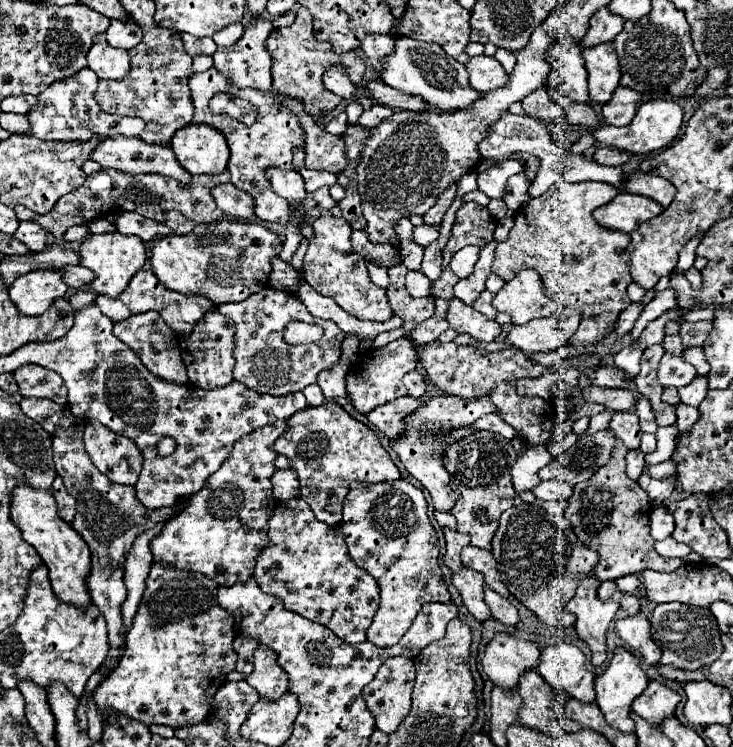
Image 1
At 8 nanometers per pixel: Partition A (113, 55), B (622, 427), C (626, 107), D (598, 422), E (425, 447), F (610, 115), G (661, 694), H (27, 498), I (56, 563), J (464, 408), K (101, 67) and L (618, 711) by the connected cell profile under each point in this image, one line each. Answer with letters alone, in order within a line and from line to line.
A K
B
C F
D
E J
G
H I
L

